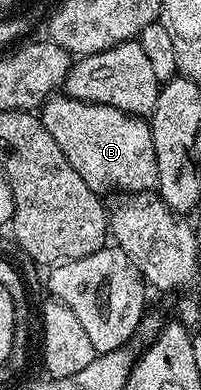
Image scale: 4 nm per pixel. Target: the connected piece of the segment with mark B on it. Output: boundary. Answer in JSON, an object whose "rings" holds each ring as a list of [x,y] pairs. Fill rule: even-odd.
{"rings":[[[64,92],[54,93],[40,107],[39,117],[43,128],[51,132],[55,144],[63,151],[63,156],[83,176],[87,188],[91,188],[98,196],[105,196],[108,190],[125,190],[129,194],[144,194],[156,191],[157,165],[155,164],[155,144],[153,132],[144,117],[128,114],[114,106],[104,106],[98,102],[80,102],[77,98],[71,98]]]}

